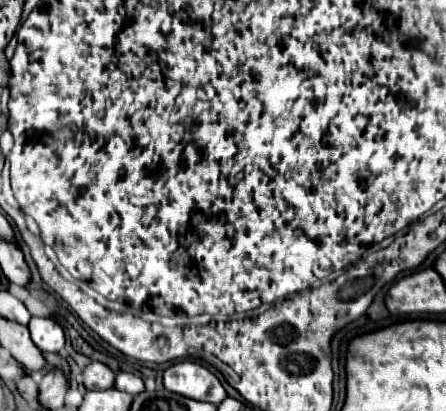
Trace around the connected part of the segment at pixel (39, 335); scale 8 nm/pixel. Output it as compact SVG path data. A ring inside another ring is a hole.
M31 317L29 331L33 343L45 353L61 353L65 347L63 329L49 317Z

